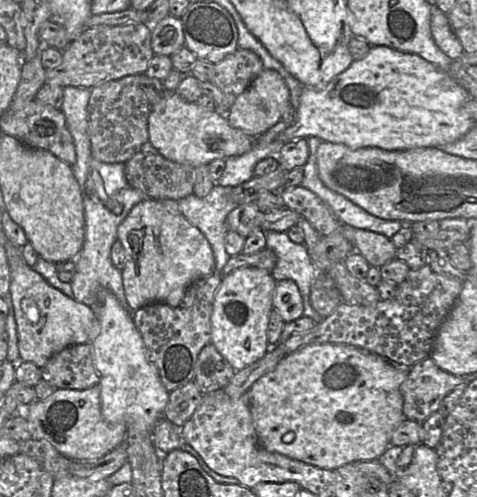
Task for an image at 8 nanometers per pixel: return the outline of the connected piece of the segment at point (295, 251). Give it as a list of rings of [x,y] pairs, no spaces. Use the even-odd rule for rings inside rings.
[[[267,231],[265,232],[265,236],[266,248],[272,250],[277,257],[276,265],[272,270],[273,278],[277,282],[289,279],[297,284],[303,301],[303,317],[311,318],[318,324],[324,318],[312,308],[310,303],[310,293],[314,280],[319,276],[319,269],[311,261],[306,246],[304,244],[296,244],[292,242],[286,232]]]

